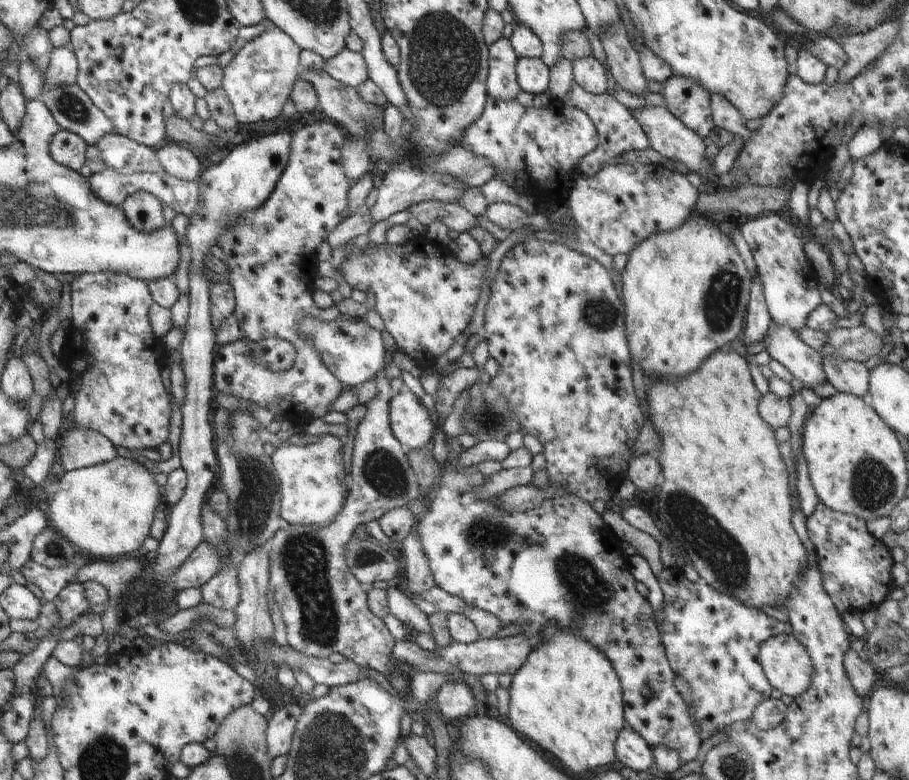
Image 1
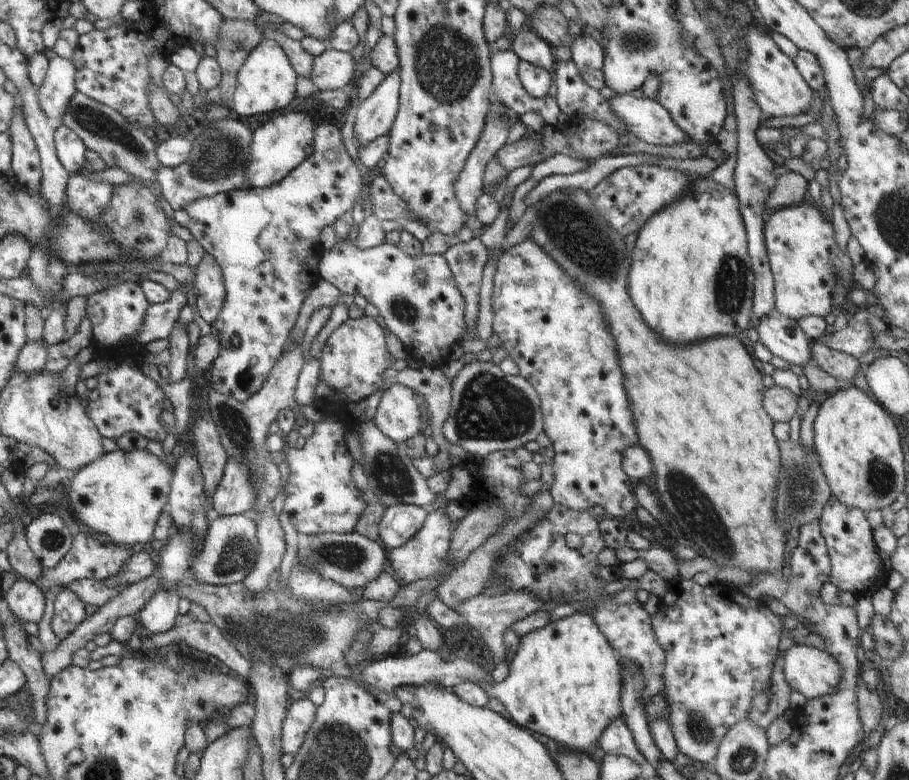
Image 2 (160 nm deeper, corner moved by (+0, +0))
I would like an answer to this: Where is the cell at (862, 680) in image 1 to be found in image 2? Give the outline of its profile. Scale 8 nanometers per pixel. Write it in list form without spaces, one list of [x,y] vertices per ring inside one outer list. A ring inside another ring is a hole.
[[[860,676],[858,678],[857,699],[860,722],[866,736],[865,740],[868,739],[874,730],[884,734],[883,729],[878,726],[883,712],[883,702],[878,697],[876,688],[873,691],[868,690]]]

